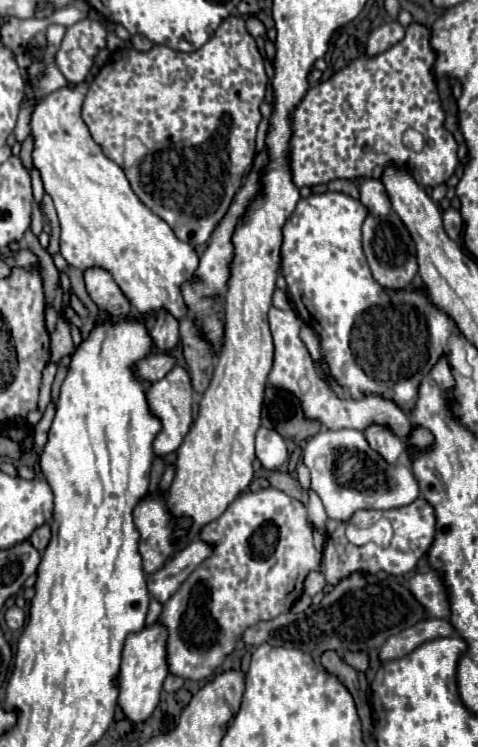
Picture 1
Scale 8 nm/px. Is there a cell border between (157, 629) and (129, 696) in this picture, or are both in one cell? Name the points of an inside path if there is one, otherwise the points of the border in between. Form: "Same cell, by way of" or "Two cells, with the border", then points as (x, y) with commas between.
Same cell, by way of (141, 637), (128, 649)

